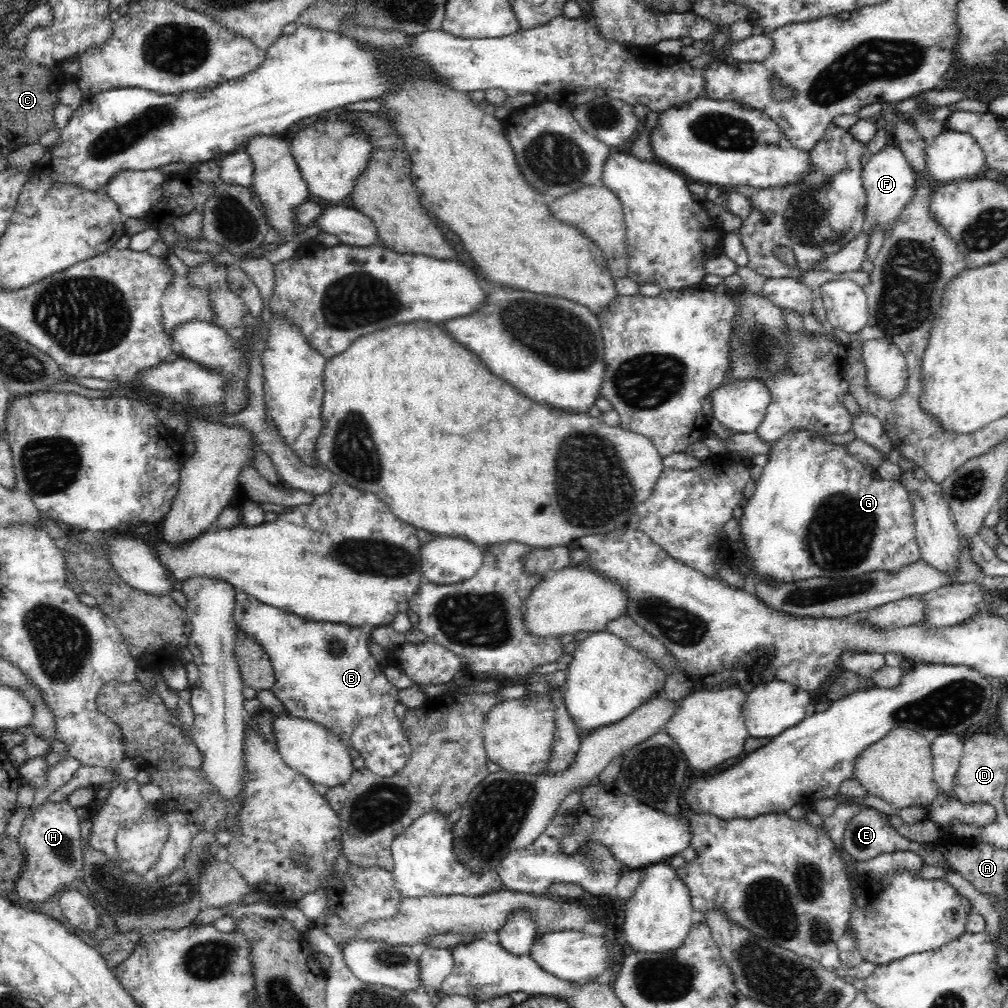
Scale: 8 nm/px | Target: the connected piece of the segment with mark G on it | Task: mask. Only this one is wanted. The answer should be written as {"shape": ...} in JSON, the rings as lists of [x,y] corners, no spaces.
{"shape":[[[792,429],[788,431],[770,448],[768,455],[768,463],[764,466],[762,476],[756,482],[756,492],[747,500],[747,504],[743,508],[744,514],[739,520],[743,551],[745,556],[751,560],[752,574],[760,574],[765,580],[768,576],[780,583],[792,583],[814,578],[852,579],[861,576],[860,574],[866,574],[866,572],[874,572],[874,570],[896,572],[896,570],[920,560],[921,552],[914,530],[914,506],[908,490],[900,481],[890,483],[883,480],[876,474],[877,470],[874,467],[866,467],[854,456],[851,456],[847,446],[832,444],[822,436],[818,436],[813,430]]]}

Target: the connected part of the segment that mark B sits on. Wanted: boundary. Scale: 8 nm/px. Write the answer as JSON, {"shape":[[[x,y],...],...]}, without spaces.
{"shape":[[[242,591],[235,595],[233,617],[235,626],[252,635],[270,657],[275,683],[269,689],[282,700],[288,714],[312,720],[330,729],[343,740],[347,748],[360,752],[366,770],[375,776],[389,777],[402,771],[410,758],[412,747],[403,731],[403,722],[395,713],[395,706],[399,703],[399,688],[391,682],[391,672],[372,656],[368,645],[371,638],[368,629],[306,620],[281,608],[259,602]]]}

